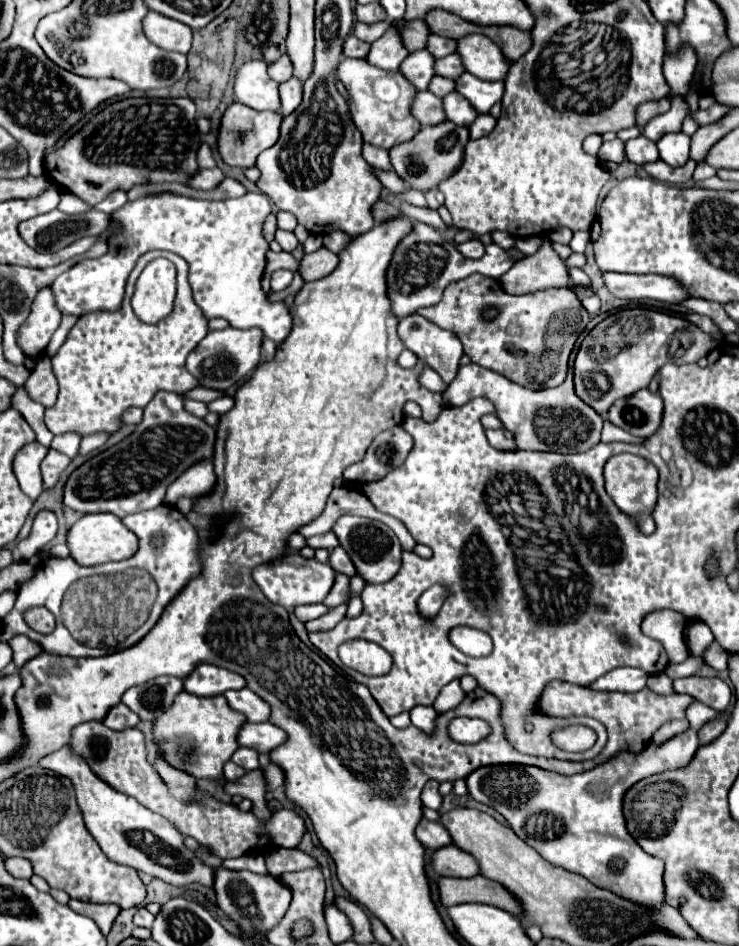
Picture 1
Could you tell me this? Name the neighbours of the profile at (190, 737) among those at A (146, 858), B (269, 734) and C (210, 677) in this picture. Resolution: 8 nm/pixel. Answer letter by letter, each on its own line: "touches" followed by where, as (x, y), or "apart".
A: apart
B: touches (238, 733)
C: touches (202, 696)

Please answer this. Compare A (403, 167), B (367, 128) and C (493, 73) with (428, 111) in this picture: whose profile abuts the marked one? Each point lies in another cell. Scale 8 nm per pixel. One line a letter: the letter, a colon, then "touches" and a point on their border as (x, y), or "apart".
A: touches (435, 124)
B: touches (413, 113)
C: apart

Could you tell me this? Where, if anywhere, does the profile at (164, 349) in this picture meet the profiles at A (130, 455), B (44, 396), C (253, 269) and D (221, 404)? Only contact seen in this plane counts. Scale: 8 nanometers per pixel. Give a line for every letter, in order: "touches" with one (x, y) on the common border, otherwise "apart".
A: touches (165, 391)
B: touches (56, 381)
C: touches (131, 272)
D: apart

